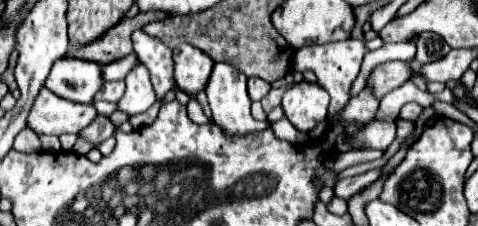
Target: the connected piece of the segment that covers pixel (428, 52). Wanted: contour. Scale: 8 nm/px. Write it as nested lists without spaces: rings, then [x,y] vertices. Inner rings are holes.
[[[421,32],[419,40],[417,40],[417,62],[419,64],[427,64],[433,60],[439,60],[441,56],[445,56],[449,52],[449,44],[445,44],[445,40],[435,34],[435,32]]]

